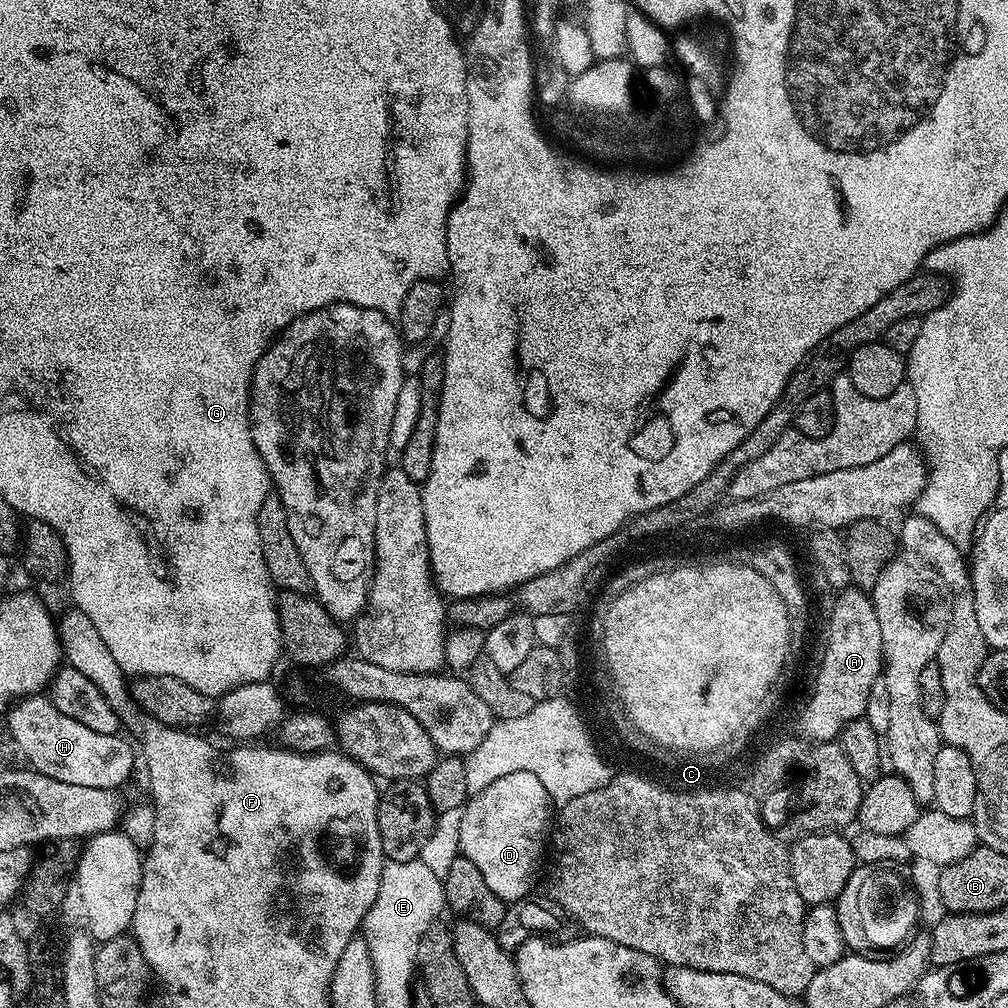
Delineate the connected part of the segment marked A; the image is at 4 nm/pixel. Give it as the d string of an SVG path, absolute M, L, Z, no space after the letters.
M855 586L846 587L846 595L832 616L832 638L824 659L825 671L820 672L816 698L804 712L808 736L832 736L838 728L861 719L868 711L870 686L881 679L884 667L882 626L874 614L872 597Z

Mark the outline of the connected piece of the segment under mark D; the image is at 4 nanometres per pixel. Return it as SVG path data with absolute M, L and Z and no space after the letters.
M515 772L490 782L486 790L475 793L459 813L460 825L456 828L456 840L460 843L459 855L470 858L478 866L486 886L506 902L523 900L536 884L536 875L540 872L540 863L546 860L546 845L550 840L550 825L554 820L554 802L546 794L546 786L534 774Z

